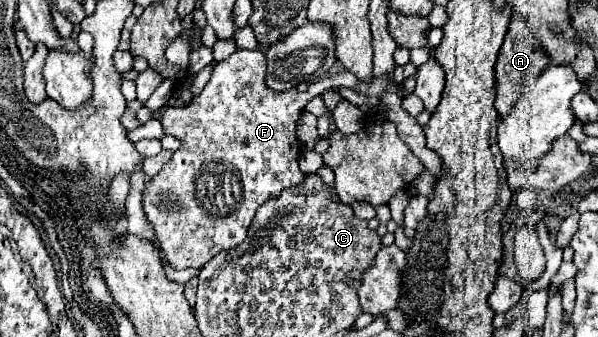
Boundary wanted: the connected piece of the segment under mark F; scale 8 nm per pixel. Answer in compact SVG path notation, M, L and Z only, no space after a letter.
M237 49L225 61L213 65L213 73L203 91L193 97L193 101L185 107L161 107L161 125L165 133L181 139L181 147L175 151L171 161L163 167L157 177L153 177L143 191L143 211L147 219L153 223L157 239L161 241L163 251L167 253L167 261L175 269L197 267L201 269L209 259L213 259L219 251L231 249L239 245L247 229L255 217L259 205L263 205L269 197L279 195L283 189L299 183L303 173L297 165L299 159L299 141L295 135L297 119L311 97L329 88L347 87L371 95L383 95L385 87L389 87L389 79L373 77L369 83L359 81L349 71L339 72L309 85L305 92L297 89L275 93L265 83L265 53L259 49L247 51Z

